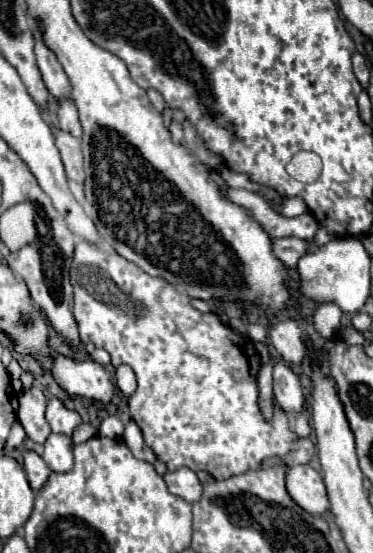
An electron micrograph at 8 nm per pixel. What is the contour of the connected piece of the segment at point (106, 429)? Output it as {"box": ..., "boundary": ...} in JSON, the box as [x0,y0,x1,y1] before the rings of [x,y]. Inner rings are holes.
{"box":[99,416,123,438],"boundary":[[[109,416],[109,418],[105,418],[103,422],[101,422],[101,426],[99,426],[99,434],[101,436],[105,436],[105,438],[121,438],[121,434],[123,434],[123,424],[121,424],[121,420],[117,418],[117,416]]]}

